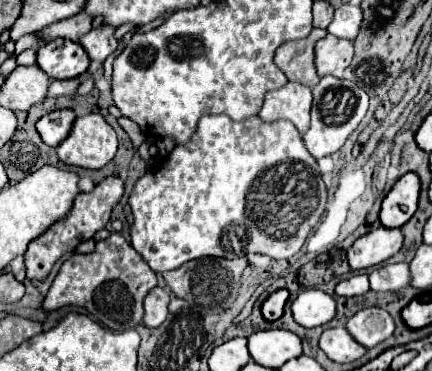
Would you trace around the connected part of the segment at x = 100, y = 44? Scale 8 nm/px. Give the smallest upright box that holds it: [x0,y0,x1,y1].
[81,25,117,65]

